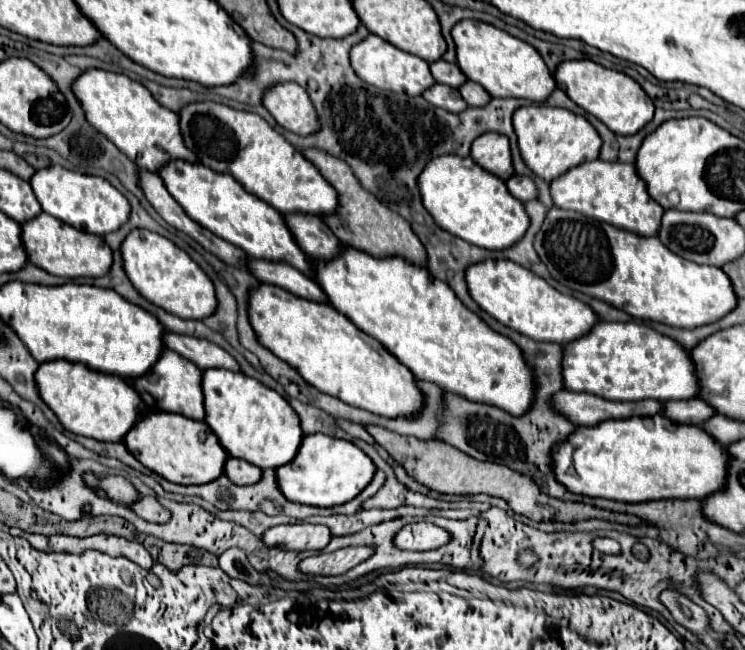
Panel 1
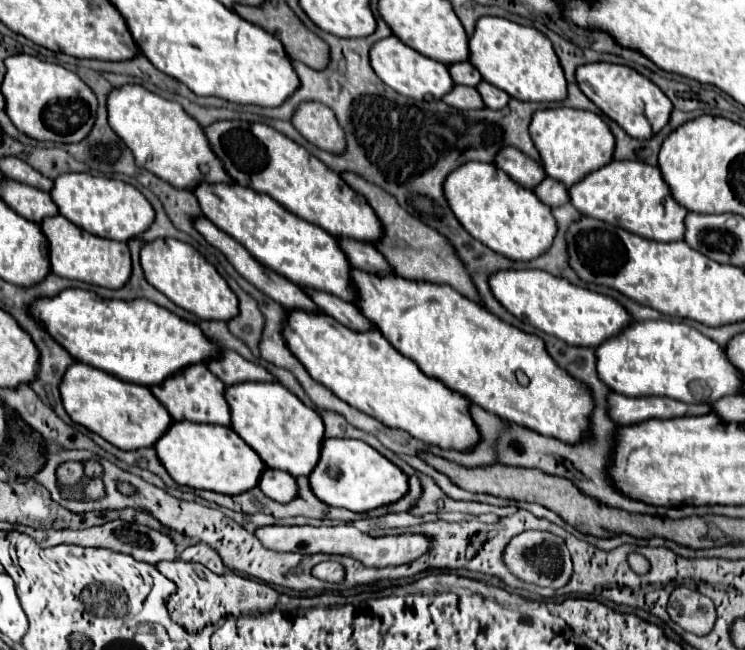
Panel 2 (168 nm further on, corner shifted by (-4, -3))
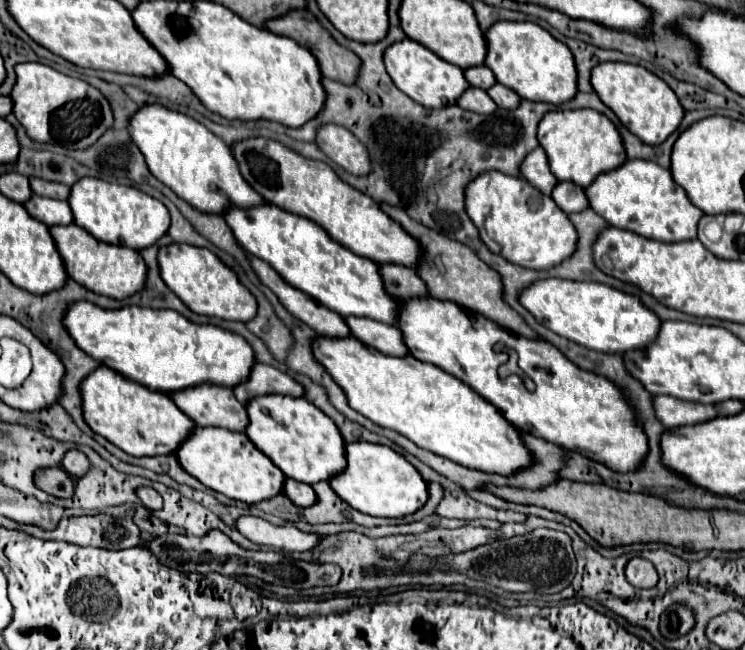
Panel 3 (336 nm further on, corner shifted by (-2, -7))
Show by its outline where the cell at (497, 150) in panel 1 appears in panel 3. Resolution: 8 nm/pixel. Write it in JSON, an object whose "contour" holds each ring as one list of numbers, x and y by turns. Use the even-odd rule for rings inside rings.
{"contour":[[535,148,533,152,529,152,519,164,519,172,531,186,535,186,543,194,551,194,553,186,557,184,557,178,551,176,543,148]]}

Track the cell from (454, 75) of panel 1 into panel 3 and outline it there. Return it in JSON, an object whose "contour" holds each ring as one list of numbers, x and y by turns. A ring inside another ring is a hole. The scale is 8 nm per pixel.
{"contour":[[473,66,473,68,467,68,465,70,465,78,471,86,481,86,481,88,491,88,495,84,495,76,491,74,489,68,485,66]]}

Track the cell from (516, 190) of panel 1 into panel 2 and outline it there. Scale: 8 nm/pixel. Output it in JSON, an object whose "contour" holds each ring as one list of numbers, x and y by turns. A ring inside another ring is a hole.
{"contour":[[545,178,539,186,537,186,537,192,535,192,547,206,555,208,555,206,563,206,569,202,569,192,567,192,567,198,565,198,565,184,553,180,553,178]]}

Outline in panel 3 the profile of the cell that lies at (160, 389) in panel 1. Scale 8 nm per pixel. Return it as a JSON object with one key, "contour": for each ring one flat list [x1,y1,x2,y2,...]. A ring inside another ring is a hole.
{"contour":[[199,384,171,392,169,398,197,426,219,426,243,432,247,426,245,406,231,396,231,388,217,384]]}

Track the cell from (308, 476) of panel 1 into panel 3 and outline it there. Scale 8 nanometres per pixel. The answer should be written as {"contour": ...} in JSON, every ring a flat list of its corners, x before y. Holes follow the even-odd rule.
{"contour":[[363,440,351,442,345,446,347,466,343,472,335,474,329,484,333,492,347,502,351,508,369,514,369,516,387,516,399,518,413,514,419,510,427,500,427,482,421,474,393,448,369,444]]}

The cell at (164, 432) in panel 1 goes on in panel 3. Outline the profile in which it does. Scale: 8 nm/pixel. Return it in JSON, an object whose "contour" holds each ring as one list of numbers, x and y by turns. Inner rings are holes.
{"contour":[[195,426,181,442,175,456,181,468,197,478,203,486,247,504,255,504,279,494,285,480,285,474,265,454,261,454,243,432,231,432,225,428]]}

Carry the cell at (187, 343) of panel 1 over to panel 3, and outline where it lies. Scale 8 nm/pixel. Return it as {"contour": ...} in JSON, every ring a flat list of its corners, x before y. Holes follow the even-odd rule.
{"contour":[[253,364,247,380,233,388,233,394,239,402,247,404,247,400,261,396,261,394,287,394,287,396,301,396,303,388,287,374,279,372,267,364]]}

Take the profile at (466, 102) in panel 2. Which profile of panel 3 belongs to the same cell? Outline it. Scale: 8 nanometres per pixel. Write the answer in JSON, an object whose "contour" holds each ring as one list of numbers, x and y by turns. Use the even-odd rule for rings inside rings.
{"contour":[[467,88,461,98,457,100,457,106,461,106,463,110,471,110,471,112,479,112,479,114,491,114,495,112,495,102,489,100,487,92,481,88]]}

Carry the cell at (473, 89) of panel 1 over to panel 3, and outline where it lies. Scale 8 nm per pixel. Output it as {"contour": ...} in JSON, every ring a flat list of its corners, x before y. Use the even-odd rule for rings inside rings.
{"contour":[[495,84,495,86,491,86,489,90,487,90,487,94,491,96,491,100,499,106,499,108,515,108,515,104,519,104,519,96,515,94,515,92,511,92,507,86,503,86,503,84]]}

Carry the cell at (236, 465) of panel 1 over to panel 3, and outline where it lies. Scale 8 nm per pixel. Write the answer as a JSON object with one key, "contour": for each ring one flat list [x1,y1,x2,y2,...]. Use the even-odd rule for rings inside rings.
{"contour":[[287,478,285,484,283,484,283,494,297,506,305,508,305,506,311,506,315,502,315,492,311,486,303,484,303,482,297,482,293,478]]}

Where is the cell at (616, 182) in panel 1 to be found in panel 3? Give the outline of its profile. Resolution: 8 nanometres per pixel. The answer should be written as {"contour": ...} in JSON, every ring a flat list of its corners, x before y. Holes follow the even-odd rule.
{"contour":[[627,160,625,164,603,172,587,188,589,206,607,220,609,226,663,242,683,242,697,236,697,222,703,216,683,190,671,178,671,172,649,160]]}

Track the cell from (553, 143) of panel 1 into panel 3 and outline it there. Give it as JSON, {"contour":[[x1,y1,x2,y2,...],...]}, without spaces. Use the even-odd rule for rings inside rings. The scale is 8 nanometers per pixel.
{"contour":[[597,110,547,112,539,122,537,140,549,158,549,168,553,176,557,176,557,180,569,180,581,188,587,188,595,180,595,176,625,162,625,150,617,128]]}

